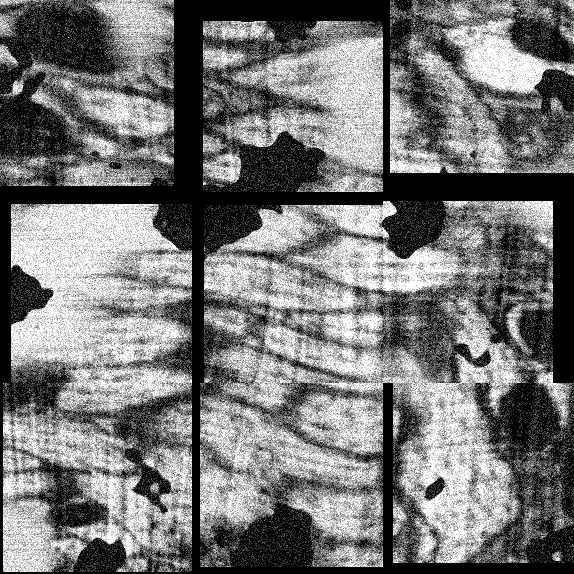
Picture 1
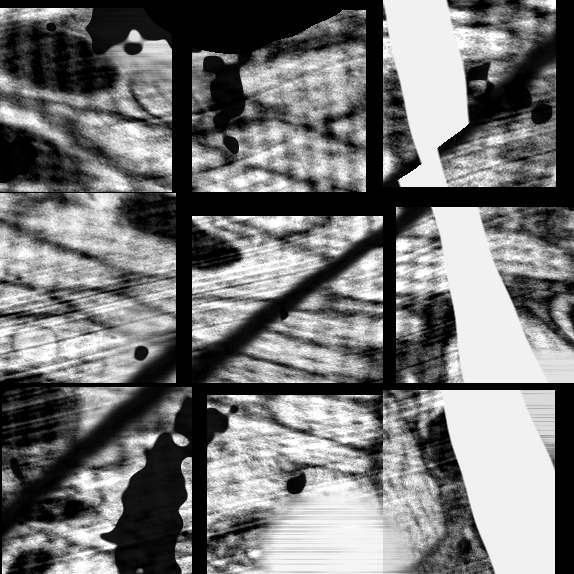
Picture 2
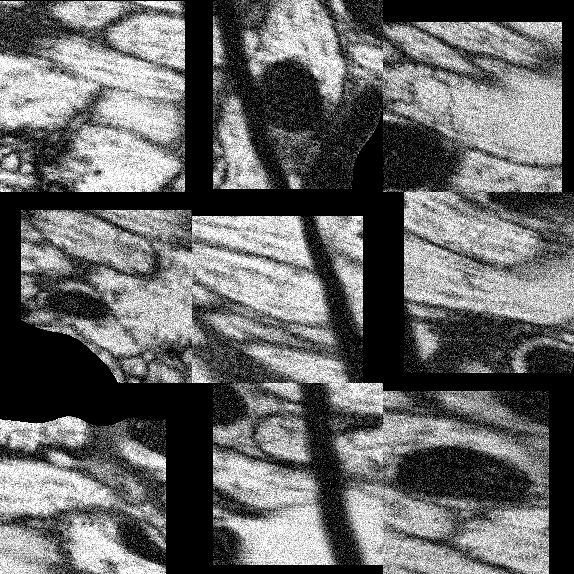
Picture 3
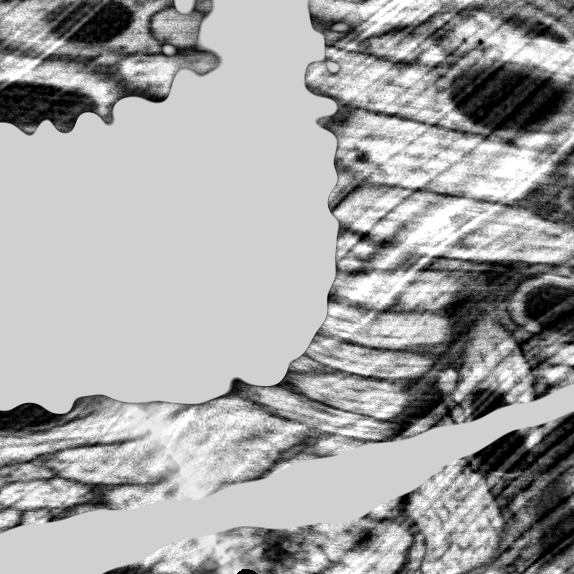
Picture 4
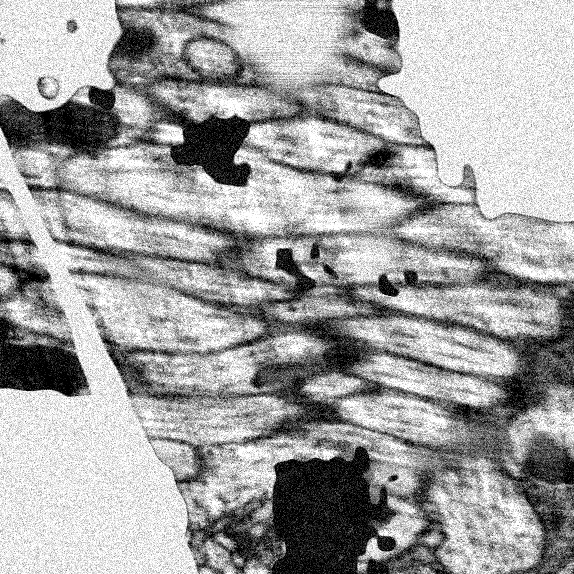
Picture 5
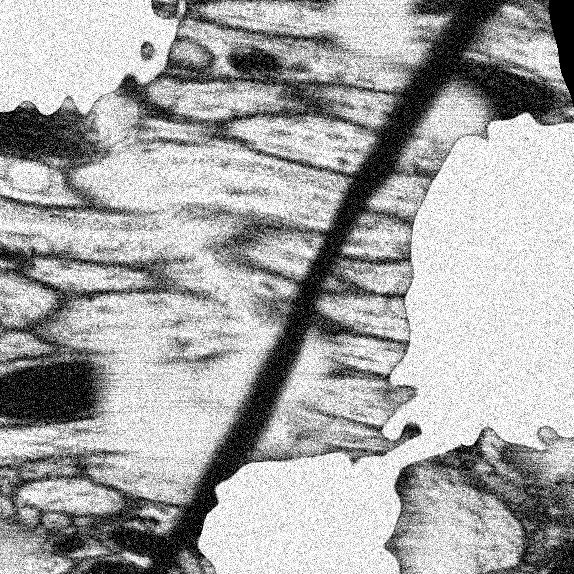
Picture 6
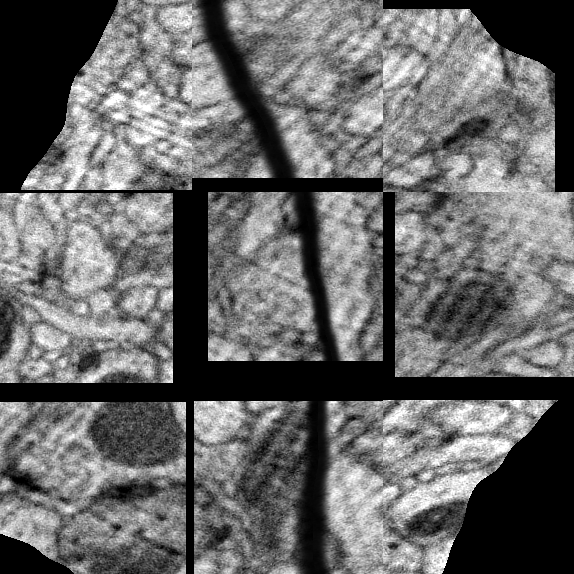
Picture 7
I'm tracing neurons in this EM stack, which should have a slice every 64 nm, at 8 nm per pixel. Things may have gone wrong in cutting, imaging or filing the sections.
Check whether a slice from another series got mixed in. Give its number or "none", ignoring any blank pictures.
7

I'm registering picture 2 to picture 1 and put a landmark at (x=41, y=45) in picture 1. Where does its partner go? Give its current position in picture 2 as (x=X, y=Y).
(x=12, y=67)

